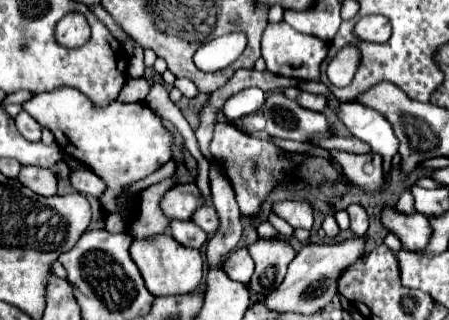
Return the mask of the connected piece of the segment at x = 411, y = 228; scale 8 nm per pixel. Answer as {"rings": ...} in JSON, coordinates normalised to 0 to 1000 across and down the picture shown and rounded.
{"rings":[[[853,653],[853,703],[875,722],[911,784],[942,784],[964,716],[947,672],[898,672],[884,653]]]}

